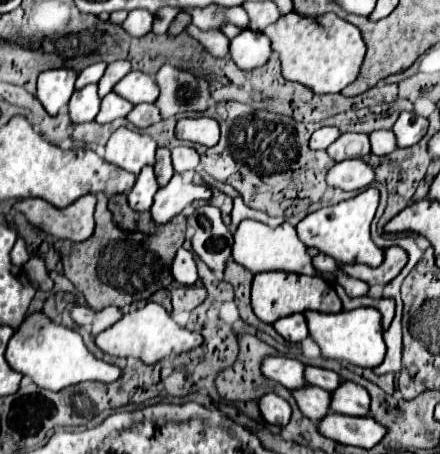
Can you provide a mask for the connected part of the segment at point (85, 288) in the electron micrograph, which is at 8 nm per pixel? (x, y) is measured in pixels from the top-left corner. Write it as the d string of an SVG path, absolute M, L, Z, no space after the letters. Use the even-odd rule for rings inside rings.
M98 193L98 205L96 205L96 231L92 233L90 239L82 241L82 243L72 243L72 241L56 241L54 249L60 253L62 265L64 265L64 277L84 295L88 307L92 311L102 311L104 307L118 307L124 309L134 301L146 301L150 299L150 295L162 287L168 287L174 277L170 273L170 265L172 259L176 255L176 251L182 247L184 243L184 233L186 233L186 219L184 215L176 215L172 221L168 221L166 225L160 225L158 231L154 235L144 235L144 233L134 233L134 231L122 231L114 225L112 221L112 213L108 211L106 203L106 195Z

